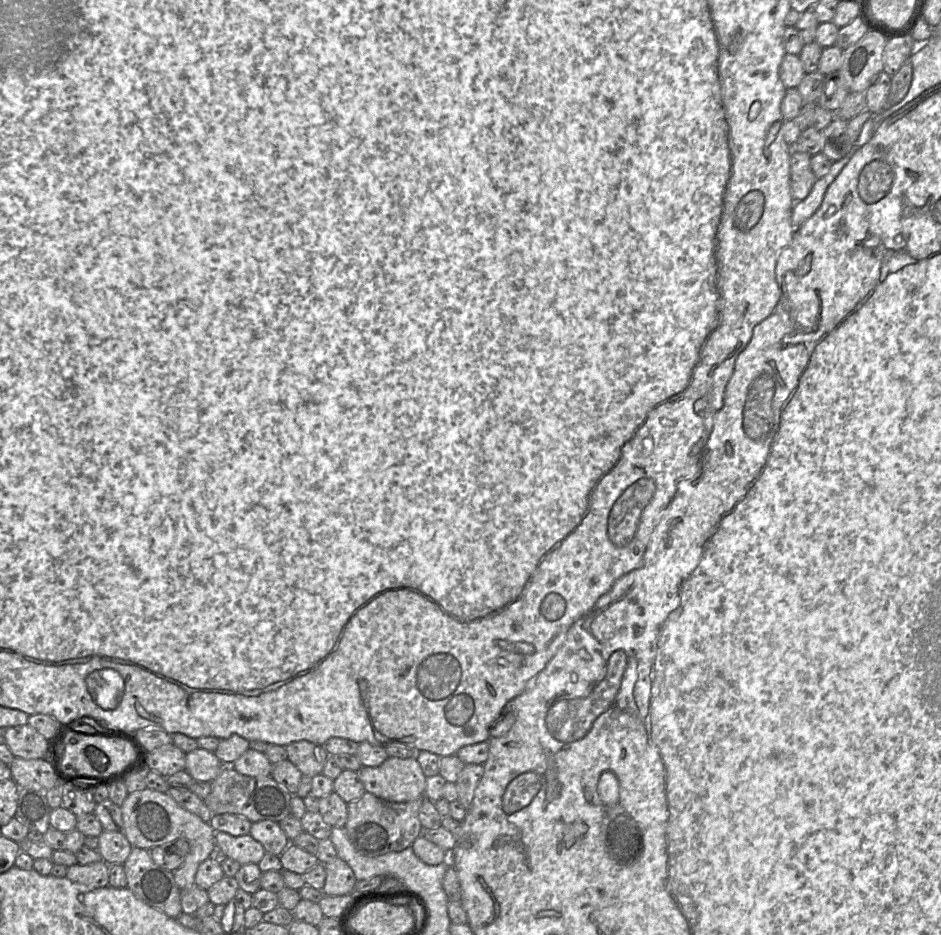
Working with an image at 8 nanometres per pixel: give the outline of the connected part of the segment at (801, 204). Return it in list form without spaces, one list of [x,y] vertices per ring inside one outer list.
[[[852,153],[843,158],[833,161],[830,171],[822,178],[815,177],[815,183],[809,195],[801,200],[795,201],[792,209],[792,221],[794,227],[800,227],[805,223],[820,207],[828,186],[835,180],[840,171],[850,160]]]

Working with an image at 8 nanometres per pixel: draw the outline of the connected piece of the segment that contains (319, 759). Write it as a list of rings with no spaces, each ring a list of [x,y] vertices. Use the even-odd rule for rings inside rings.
[[[296,741],[286,747],[287,759],[293,763],[302,775],[322,774],[324,765],[330,756],[323,745],[309,741]]]

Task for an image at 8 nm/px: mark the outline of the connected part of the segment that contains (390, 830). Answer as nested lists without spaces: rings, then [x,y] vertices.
[[[367,791],[358,799],[347,804],[345,830],[353,846],[368,856],[380,856],[404,850],[422,835],[423,827],[419,820],[422,799],[408,802],[392,802],[379,798]]]

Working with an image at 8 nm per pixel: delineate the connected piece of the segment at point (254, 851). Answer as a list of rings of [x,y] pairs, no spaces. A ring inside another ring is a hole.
[[[215,832],[215,845],[218,845],[227,858],[241,865],[258,864],[266,851],[262,844],[250,835],[233,836],[225,832]]]

